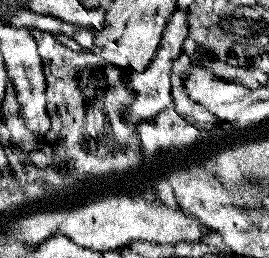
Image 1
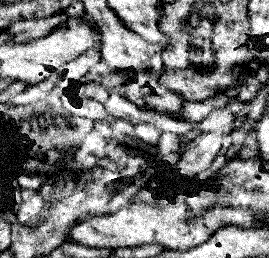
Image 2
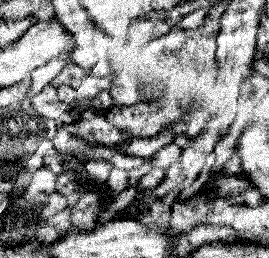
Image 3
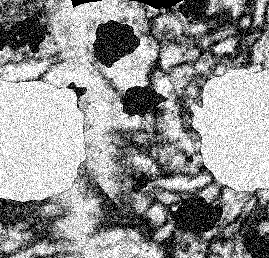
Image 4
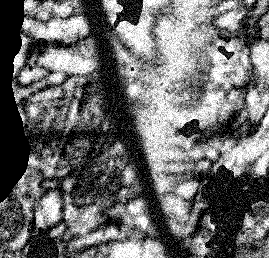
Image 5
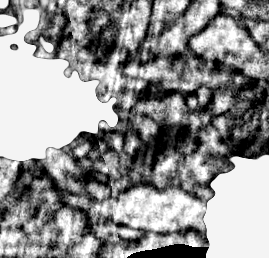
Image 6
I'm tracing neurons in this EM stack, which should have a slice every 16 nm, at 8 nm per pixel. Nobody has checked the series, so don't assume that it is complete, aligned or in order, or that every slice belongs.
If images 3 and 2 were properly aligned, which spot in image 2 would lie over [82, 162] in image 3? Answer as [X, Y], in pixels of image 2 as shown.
[133, 126]

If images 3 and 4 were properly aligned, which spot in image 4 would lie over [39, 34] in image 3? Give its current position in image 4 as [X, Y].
[63, 73]

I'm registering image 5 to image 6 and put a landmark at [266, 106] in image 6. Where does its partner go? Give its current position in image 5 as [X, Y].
[70, 101]

